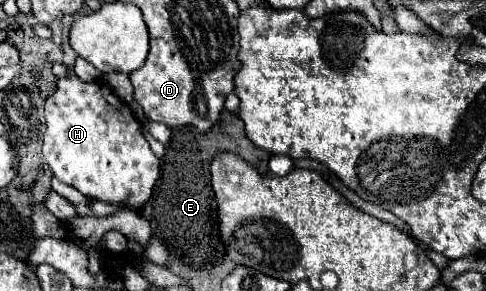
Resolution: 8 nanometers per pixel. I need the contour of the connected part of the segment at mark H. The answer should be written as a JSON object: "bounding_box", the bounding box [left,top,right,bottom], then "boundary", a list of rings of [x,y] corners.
{"bounding_box":[42,68,160,208],"boundary":[[[74,68],[58,80],[56,92],[46,98],[46,134],[42,154],[64,184],[74,186],[92,200],[126,202],[140,208],[152,194],[160,162],[152,154],[128,104],[106,82],[82,82]]]}

